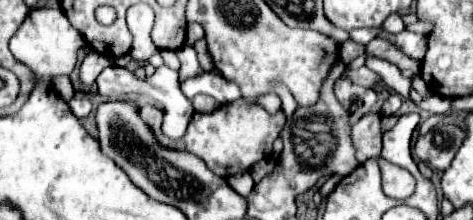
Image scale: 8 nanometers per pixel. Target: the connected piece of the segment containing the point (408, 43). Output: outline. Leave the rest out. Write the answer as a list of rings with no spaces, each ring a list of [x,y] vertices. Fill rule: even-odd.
[[[402,31],[400,35],[388,35],[388,33],[380,33],[378,37],[384,37],[388,41],[392,41],[394,45],[398,45],[406,55],[410,55],[412,59],[422,59],[426,55],[426,43],[428,39],[424,35],[416,35],[412,31]]]

